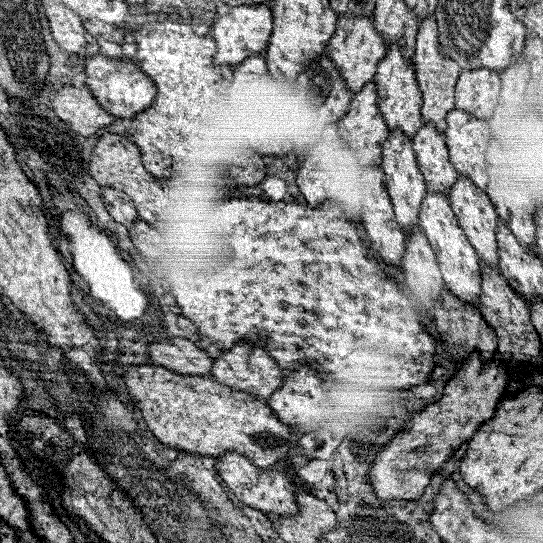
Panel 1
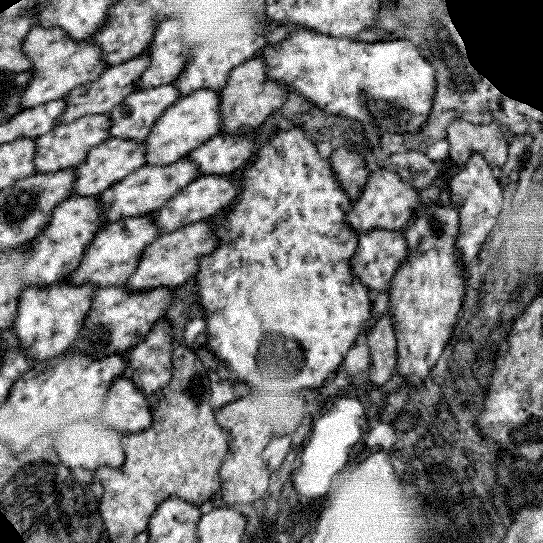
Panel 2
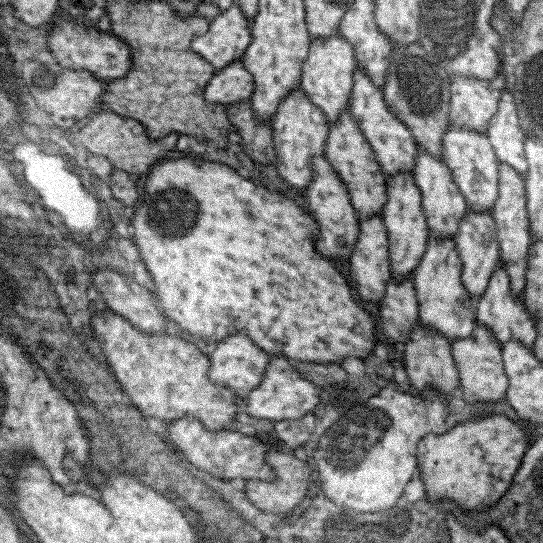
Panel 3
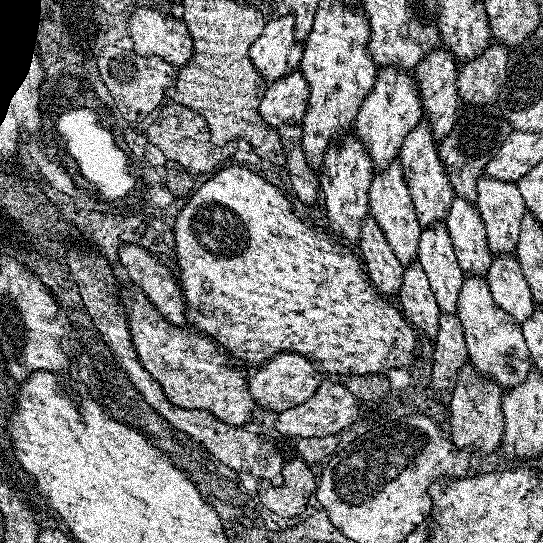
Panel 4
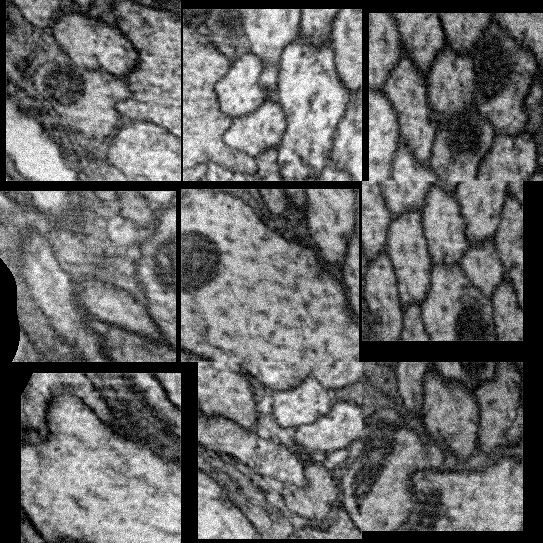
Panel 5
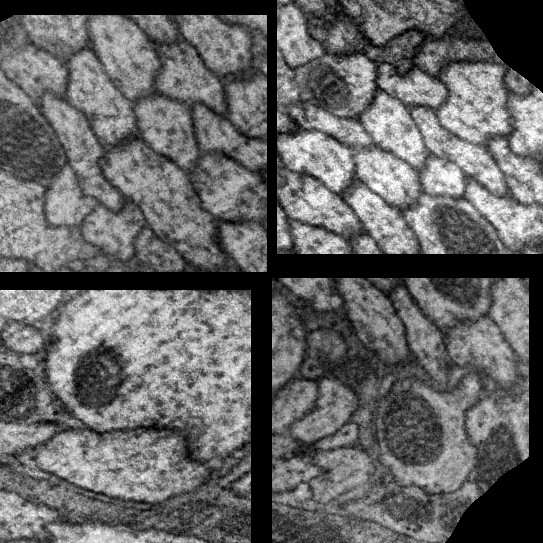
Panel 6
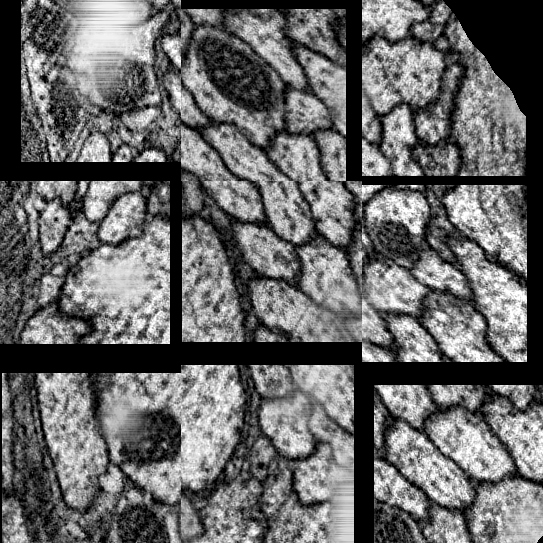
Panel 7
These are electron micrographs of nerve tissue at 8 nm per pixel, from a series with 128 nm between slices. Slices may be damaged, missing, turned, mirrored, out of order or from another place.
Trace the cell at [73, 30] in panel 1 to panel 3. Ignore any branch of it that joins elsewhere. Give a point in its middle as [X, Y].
[33, 5]

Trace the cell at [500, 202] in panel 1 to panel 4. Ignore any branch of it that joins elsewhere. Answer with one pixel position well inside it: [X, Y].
[532, 254]

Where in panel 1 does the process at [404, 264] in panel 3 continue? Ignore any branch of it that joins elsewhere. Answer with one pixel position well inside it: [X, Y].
[405, 180]

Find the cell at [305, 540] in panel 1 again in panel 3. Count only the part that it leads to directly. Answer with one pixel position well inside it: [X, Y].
[278, 497]

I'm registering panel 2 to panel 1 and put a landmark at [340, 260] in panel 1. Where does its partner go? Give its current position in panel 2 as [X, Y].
[234, 234]

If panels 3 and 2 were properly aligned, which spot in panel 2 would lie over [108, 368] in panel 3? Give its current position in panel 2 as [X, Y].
[435, 368]

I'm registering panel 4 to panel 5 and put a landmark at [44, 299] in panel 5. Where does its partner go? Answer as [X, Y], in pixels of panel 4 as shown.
[63, 241]

